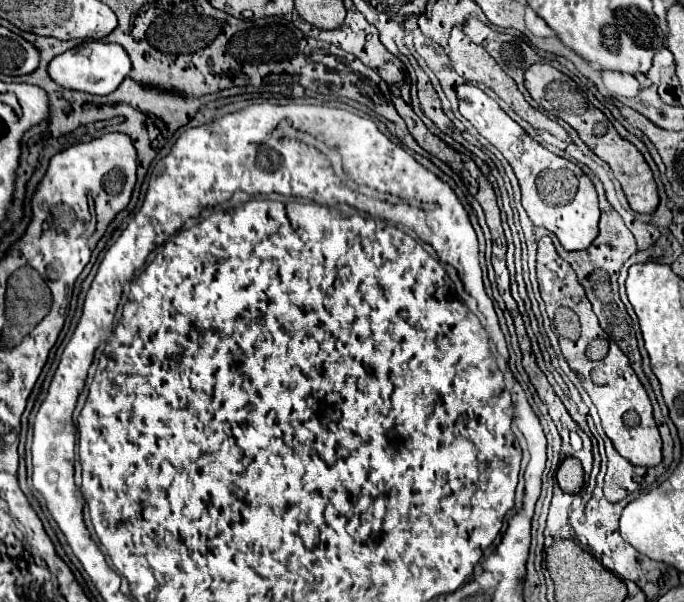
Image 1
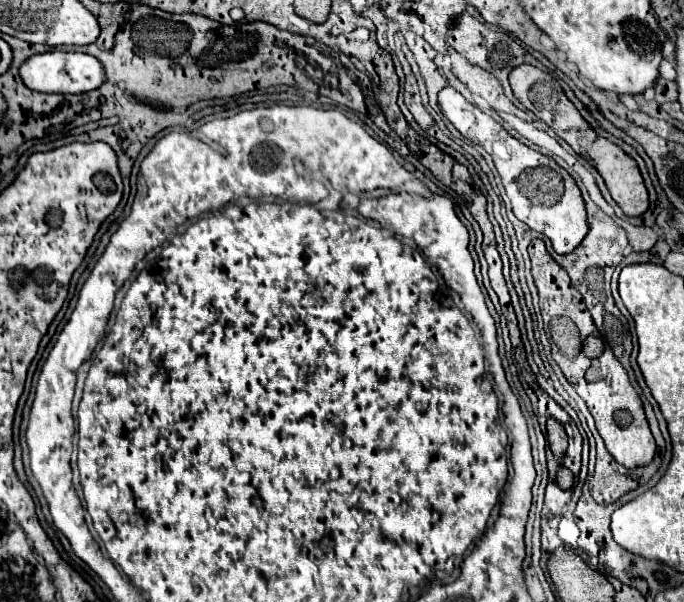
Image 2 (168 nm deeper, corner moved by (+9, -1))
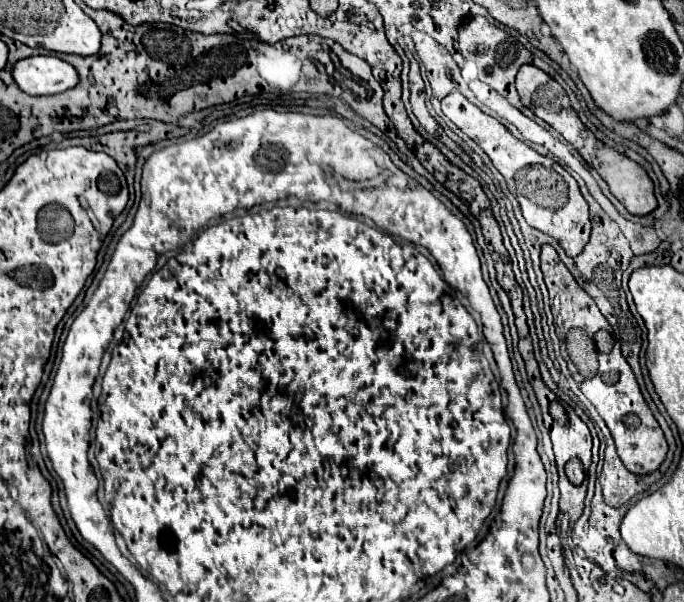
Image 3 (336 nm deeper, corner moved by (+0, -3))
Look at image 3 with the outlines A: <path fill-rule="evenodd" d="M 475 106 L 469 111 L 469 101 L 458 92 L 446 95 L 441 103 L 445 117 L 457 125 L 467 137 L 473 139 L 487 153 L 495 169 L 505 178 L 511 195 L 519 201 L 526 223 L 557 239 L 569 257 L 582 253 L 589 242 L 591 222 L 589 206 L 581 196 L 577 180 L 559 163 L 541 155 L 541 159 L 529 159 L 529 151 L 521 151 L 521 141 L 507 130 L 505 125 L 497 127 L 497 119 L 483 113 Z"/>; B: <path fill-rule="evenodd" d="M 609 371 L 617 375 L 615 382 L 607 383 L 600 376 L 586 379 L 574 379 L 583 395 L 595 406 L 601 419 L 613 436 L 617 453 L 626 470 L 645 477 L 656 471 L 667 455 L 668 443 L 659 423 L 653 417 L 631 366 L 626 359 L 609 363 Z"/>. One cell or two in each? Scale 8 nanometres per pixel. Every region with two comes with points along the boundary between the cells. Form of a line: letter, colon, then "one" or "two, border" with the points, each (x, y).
A: one
B: one

